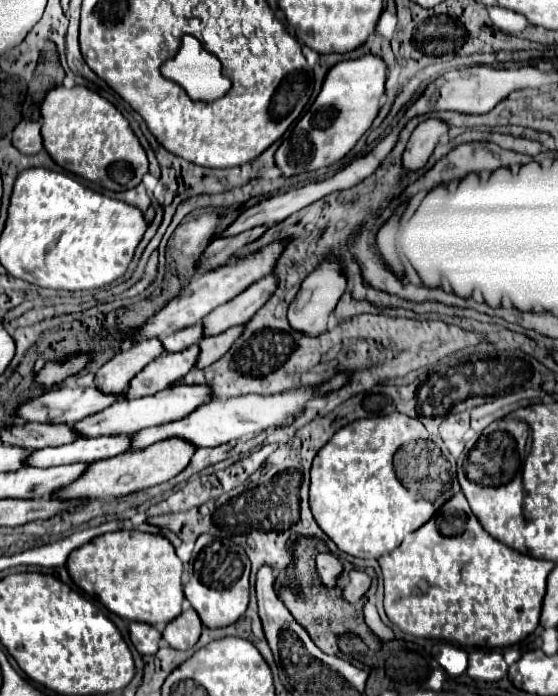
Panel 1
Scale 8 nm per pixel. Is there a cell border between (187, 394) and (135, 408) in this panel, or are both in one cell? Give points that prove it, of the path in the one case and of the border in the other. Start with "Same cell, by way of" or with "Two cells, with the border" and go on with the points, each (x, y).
Same cell, by way of (183, 403)

